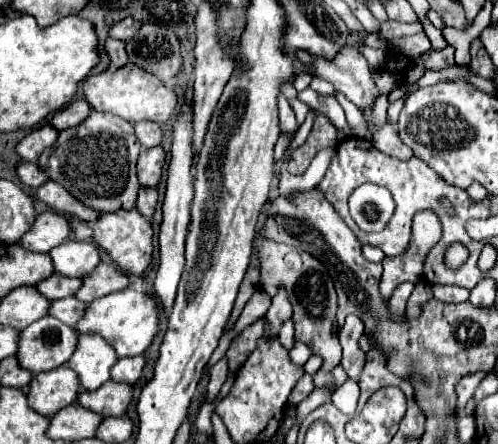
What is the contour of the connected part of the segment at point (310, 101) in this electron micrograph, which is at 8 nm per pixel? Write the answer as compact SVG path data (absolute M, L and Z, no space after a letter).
M307 88L298 93L298 98L301 101L305 101L311 109L327 116L333 125L347 133L347 136L353 134L352 129L347 123L344 110L334 95L321 96L311 88Z

